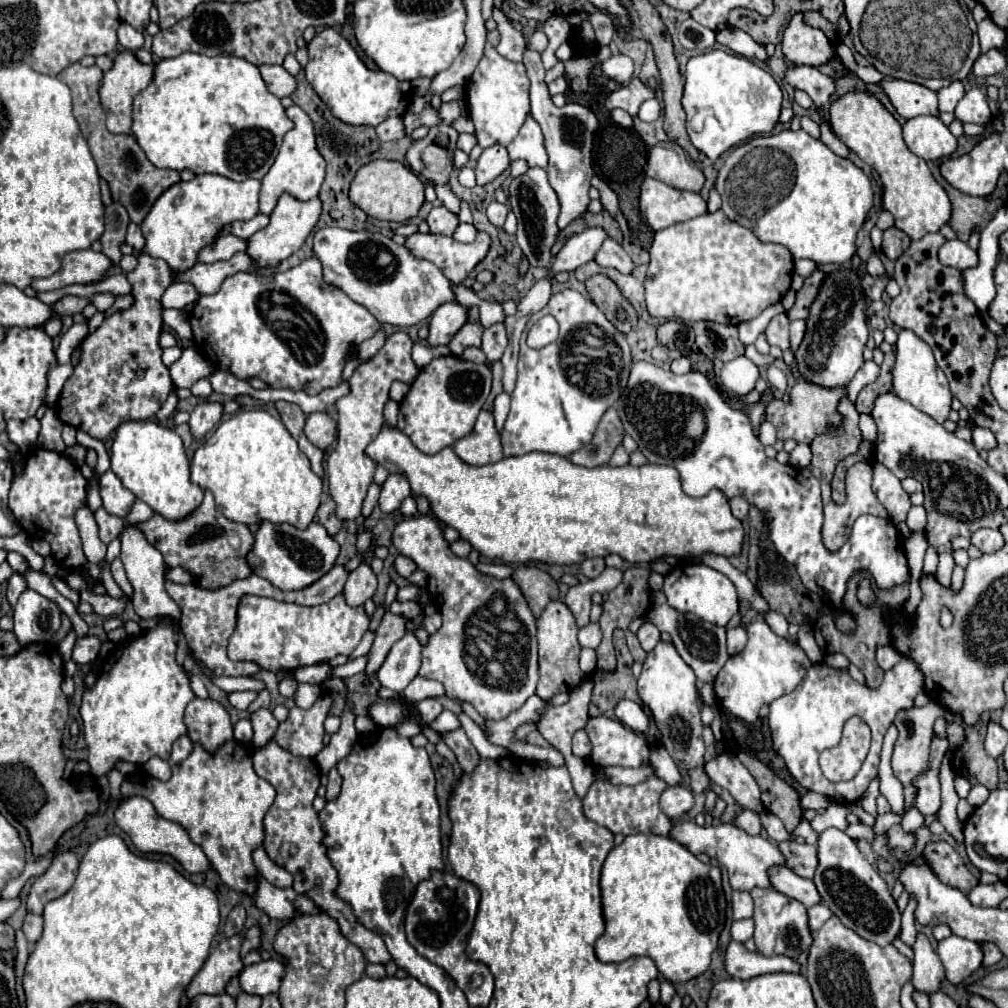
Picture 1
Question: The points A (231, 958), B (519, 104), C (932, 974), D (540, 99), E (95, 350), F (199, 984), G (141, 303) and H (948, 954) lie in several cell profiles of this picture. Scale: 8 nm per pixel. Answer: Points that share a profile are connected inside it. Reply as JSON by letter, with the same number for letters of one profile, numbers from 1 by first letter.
{"A":1,"B":2,"C":3,"D":4,"E":5,"F":1,"G":5,"H":6}

